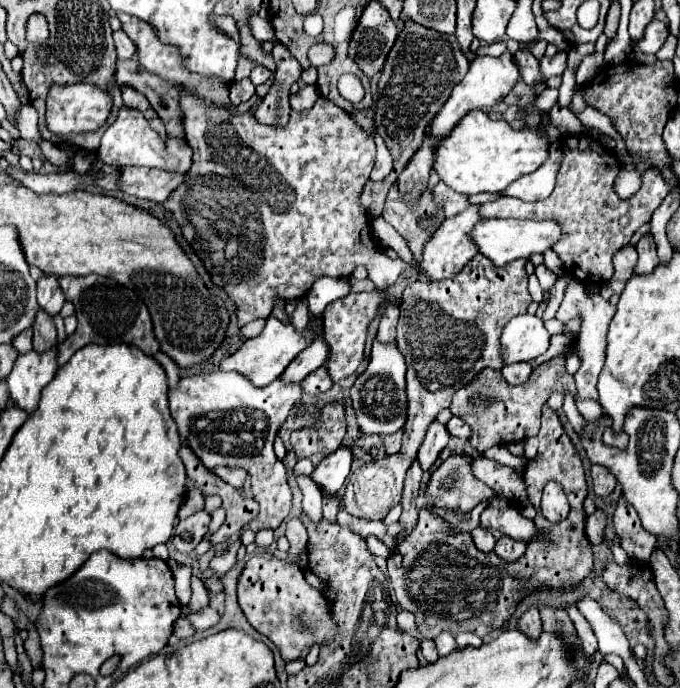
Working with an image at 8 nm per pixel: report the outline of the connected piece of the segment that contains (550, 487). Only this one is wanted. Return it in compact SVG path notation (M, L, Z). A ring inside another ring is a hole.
M548 483L544 487L544 497L542 497L540 509L546 519L553 523L566 518L566 510L570 510L570 505L561 485Z

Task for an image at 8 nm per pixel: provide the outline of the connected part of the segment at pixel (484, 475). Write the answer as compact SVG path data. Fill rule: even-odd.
M476 457L472 463L474 475L484 481L486 485L490 485L496 495L504 495L512 501L520 501L522 505L528 501L528 493L526 493L526 483L522 479L520 473L516 473L514 469L500 465L498 461L486 459L486 457Z

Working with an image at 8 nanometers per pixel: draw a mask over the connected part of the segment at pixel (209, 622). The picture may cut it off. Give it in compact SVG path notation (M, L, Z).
M204 607L204 609L194 611L194 613L188 611L188 609L182 609L182 617L188 619L192 623L192 627L198 629L198 631L204 631L204 629L216 625L218 619L220 619L220 615L212 607Z

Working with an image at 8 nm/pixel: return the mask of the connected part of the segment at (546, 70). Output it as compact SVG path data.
M558 51L554 57L542 57L540 59L540 71L544 73L546 79L550 79L552 75L562 75L566 69L566 61L568 61L566 51Z

